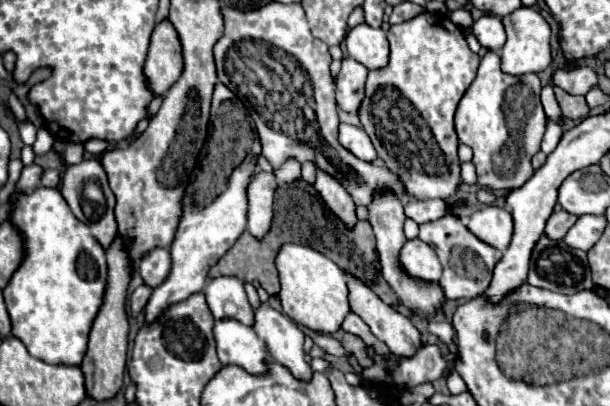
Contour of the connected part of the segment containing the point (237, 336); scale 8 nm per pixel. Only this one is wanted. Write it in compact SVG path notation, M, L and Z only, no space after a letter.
M232 318L214 320L214 340L220 362L238 364L250 374L264 374L266 348L250 326Z

